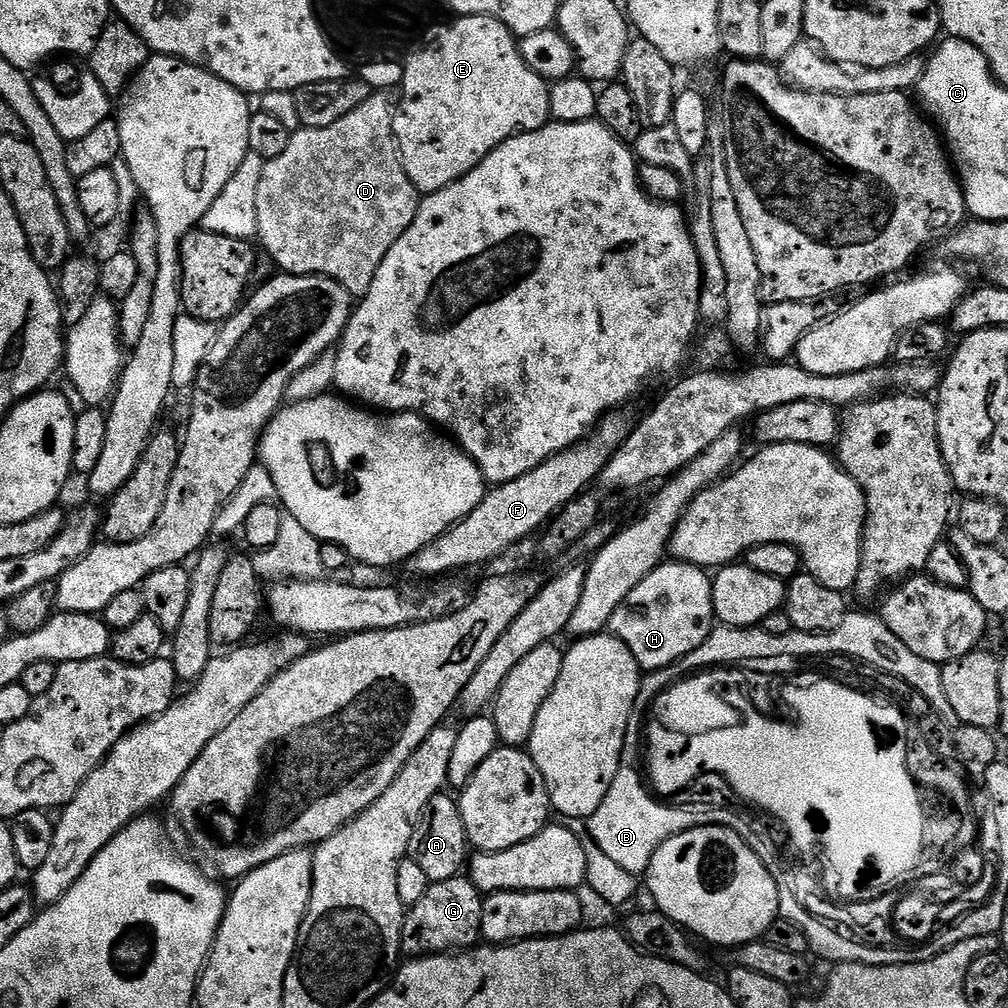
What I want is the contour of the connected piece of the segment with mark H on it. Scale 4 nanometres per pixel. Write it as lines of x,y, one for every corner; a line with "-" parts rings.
665,562
646,574
630,590
630,598
614,610
610,632
630,646
630,654
634,654
641,669
657,672
698,650
713,627
712,576
693,564

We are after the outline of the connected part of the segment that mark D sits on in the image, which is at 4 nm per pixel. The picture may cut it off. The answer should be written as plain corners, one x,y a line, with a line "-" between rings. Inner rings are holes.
373,91
372,96
366,98
366,102
362,102
362,106
358,106
358,110
354,110
352,113
346,114
346,118
334,122
334,126
322,126
321,128
301,126
295,129
285,152
278,154
278,158
264,162
262,178
258,181
258,222
254,232
255,235
260,235
261,245
259,244
259,247
261,249
264,247
272,255
272,260
280,267
277,269
281,273
290,276
325,276
346,286
346,290
353,298
362,298
370,290
370,286
378,274
378,266
382,266
382,258
386,258
386,254
390,254
390,246
394,246
394,242
398,242
398,238
402,238
402,234
406,234
410,222
414,222
414,214
418,214
418,206
422,199
414,182
410,182
410,178
406,174
404,163
400,157
400,147
394,134
397,100
398,96
395,91

